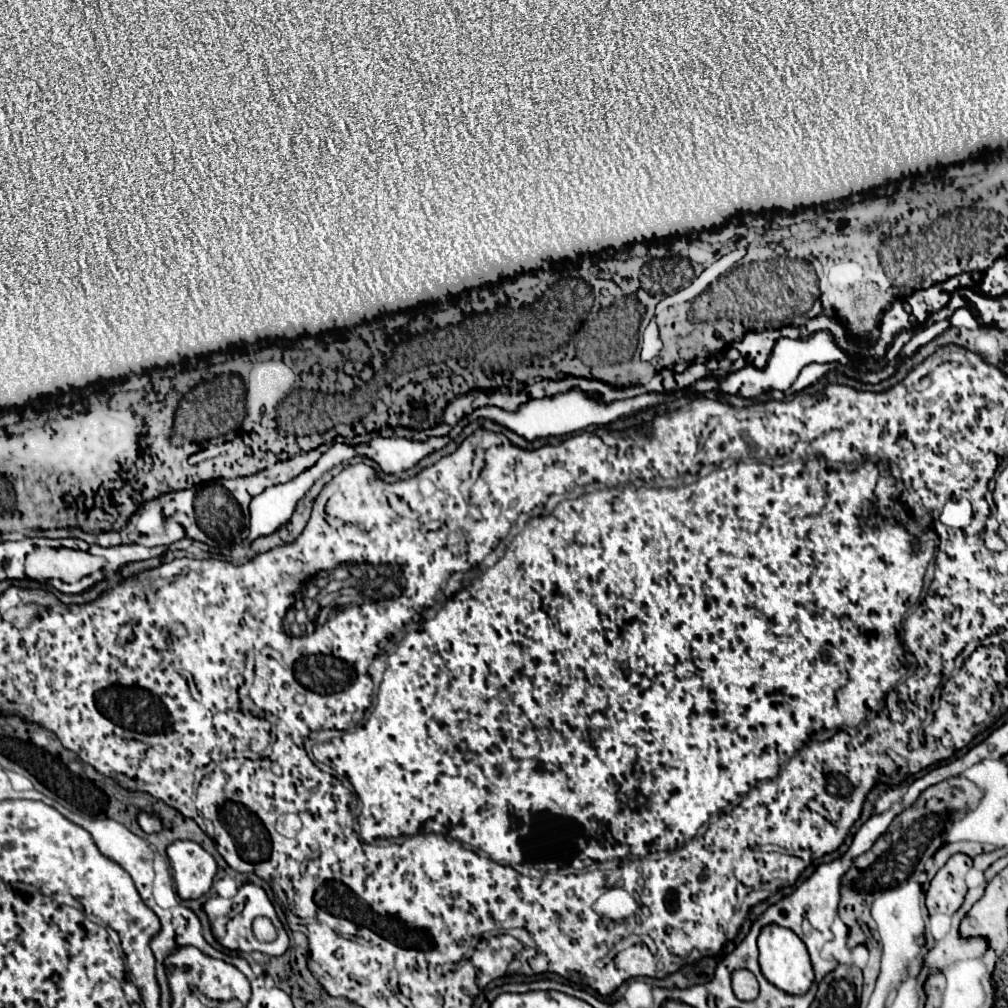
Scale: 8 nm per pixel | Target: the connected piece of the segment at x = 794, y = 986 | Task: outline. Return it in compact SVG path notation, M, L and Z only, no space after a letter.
M766 924L758 936L758 950L760 950L760 968L768 982L786 990L788 994L806 994L814 982L814 972L810 966L810 956L806 954L804 942L788 928L778 924Z

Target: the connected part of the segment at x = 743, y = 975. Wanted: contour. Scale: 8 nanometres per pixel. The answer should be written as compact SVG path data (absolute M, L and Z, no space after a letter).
M746 968L734 970L732 972L732 990L740 1000L754 1000L758 996L756 976Z

